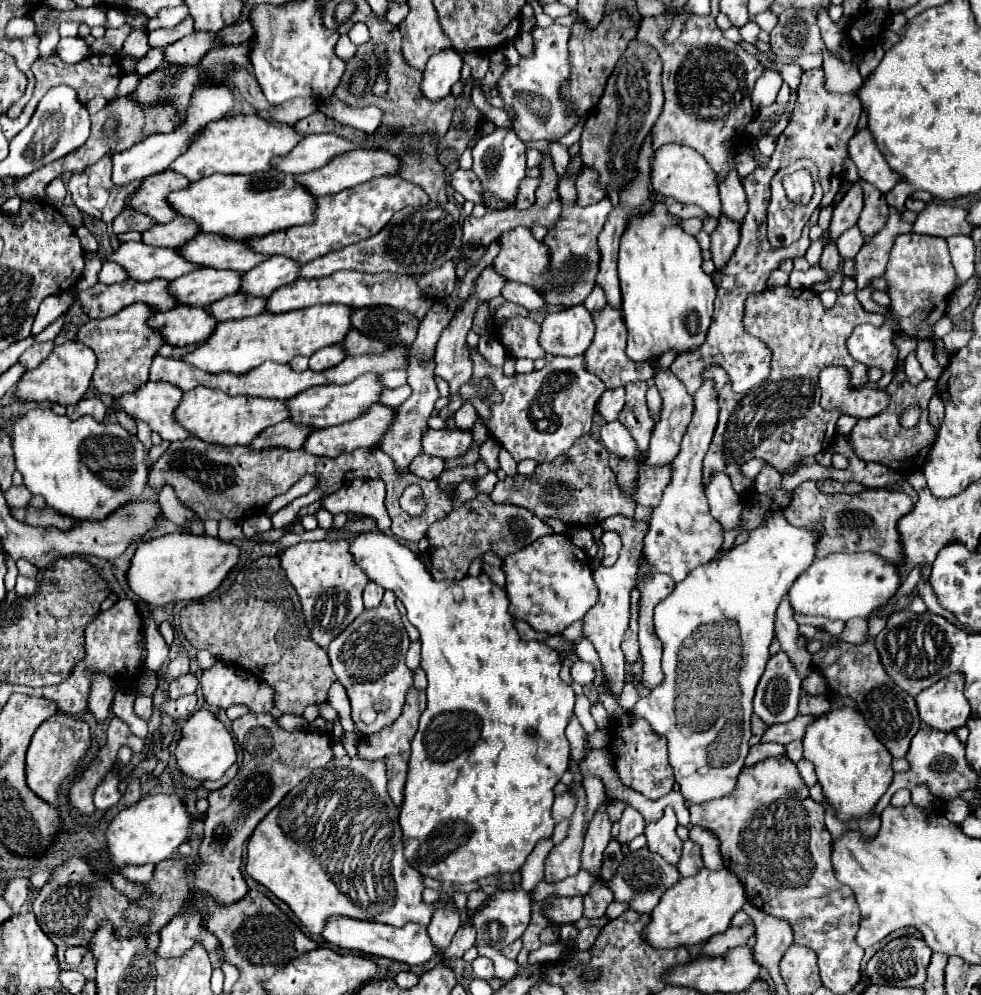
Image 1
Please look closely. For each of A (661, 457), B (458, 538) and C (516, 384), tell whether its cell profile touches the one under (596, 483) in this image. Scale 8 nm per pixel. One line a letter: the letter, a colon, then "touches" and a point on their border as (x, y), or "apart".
A: apart
B: touches (518, 506)
C: touches (567, 451)

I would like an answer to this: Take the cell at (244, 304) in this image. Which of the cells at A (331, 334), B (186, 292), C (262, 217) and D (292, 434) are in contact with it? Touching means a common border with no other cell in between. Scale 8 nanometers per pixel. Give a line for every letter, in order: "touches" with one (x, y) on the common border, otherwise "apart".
A: touches (240, 318)
B: touches (221, 298)
C: apart
D: apart

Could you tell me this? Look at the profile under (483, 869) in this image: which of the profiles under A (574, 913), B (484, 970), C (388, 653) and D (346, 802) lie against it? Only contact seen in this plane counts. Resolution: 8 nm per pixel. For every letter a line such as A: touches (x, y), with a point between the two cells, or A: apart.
A: apart
B: apart
C: touches (393, 592)
D: touches (403, 846)

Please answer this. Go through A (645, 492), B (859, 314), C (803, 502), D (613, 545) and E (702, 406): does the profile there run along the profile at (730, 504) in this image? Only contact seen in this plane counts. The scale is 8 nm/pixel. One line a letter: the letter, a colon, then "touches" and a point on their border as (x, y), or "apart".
A: apart
B: touches (730, 481)
C: apart
D: apart
E: touches (709, 510)

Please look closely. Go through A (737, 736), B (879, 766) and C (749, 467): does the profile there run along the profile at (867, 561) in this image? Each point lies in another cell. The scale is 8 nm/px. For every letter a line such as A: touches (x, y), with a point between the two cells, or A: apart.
A: touches (798, 576)
B: apart
C: apart

